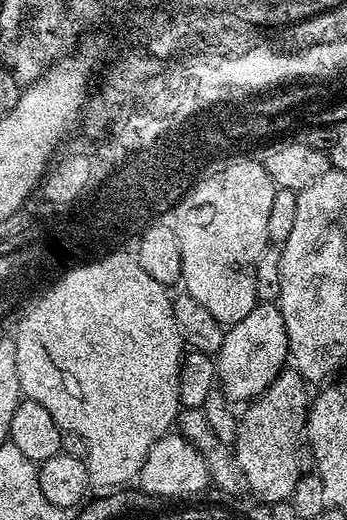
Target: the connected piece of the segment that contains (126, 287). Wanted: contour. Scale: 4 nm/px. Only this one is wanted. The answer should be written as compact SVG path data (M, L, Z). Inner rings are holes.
M108 254L108 262L100 262L100 266L88 266L88 270L76 270L76 274L68 274L32 314L28 314L28 322L20 326L20 362L18 364L18 384L21 395L29 402L42 404L50 416L54 416L54 424L58 424L61 431L76 433L84 441L84 454L88 464L88 484L93 491L111 492L117 488L127 487L135 483L140 476L140 469L150 452L150 448L164 434L169 433L177 425L182 413L178 384L180 383L180 363L184 361L186 347L184 338L180 335L178 324L174 320L172 307L173 295L169 287L158 284L154 276L146 273L139 262L129 262L128 255Z

